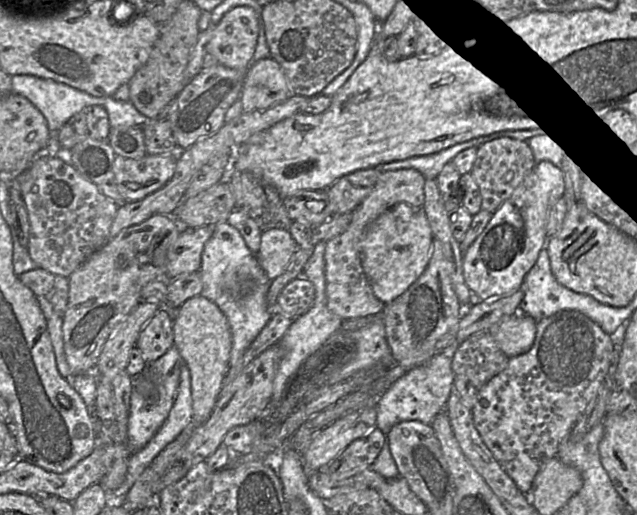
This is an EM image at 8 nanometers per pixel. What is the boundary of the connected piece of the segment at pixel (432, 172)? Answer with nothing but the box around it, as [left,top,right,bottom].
[374,140,479,179]

